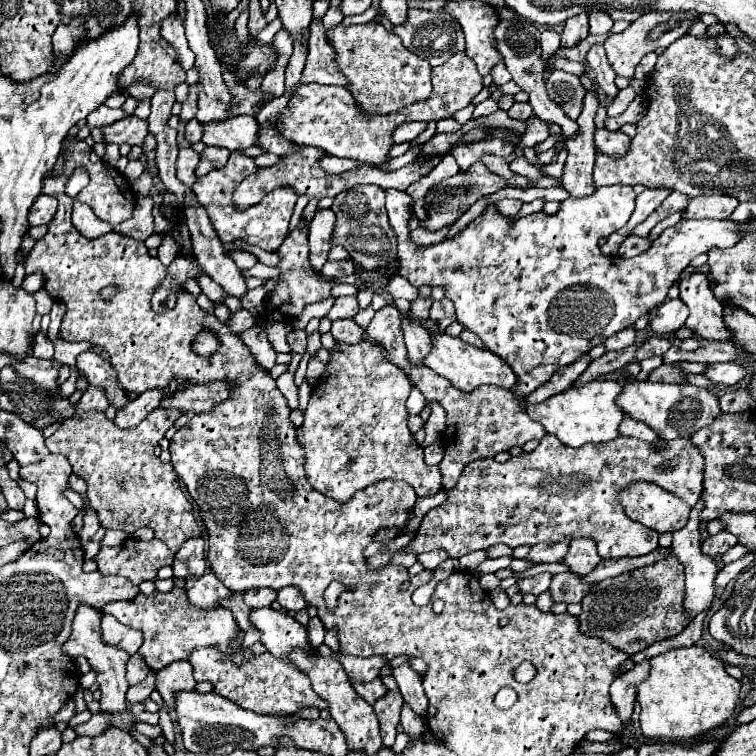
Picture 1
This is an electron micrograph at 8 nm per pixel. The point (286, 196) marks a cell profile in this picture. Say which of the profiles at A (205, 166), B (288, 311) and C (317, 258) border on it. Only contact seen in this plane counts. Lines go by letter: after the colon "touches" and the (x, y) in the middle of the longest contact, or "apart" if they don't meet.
A: touches (217, 169)
B: touches (282, 241)
C: apart

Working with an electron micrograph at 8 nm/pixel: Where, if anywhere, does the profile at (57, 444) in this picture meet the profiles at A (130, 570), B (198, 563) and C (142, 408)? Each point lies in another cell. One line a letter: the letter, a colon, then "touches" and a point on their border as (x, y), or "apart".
A: touches (165, 543)
B: touches (186, 541)
C: touches (136, 424)

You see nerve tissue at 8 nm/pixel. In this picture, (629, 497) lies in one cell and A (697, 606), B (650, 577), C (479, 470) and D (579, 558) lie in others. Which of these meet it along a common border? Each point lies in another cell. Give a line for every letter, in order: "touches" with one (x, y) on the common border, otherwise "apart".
A: touches (685, 523)
B: apart
C: touches (662, 489)
D: apart

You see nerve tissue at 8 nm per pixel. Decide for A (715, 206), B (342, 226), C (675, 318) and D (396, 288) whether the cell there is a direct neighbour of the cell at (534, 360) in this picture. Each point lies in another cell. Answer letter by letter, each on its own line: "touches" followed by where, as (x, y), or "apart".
A: touches (706, 217)
B: touches (393, 230)
C: touches (659, 305)
D: touches (407, 280)

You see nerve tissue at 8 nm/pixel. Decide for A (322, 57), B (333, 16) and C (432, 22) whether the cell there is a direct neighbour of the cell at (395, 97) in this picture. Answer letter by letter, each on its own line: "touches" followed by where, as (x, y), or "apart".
A: touches (336, 60)
B: touches (334, 27)
C: touches (412, 51)

